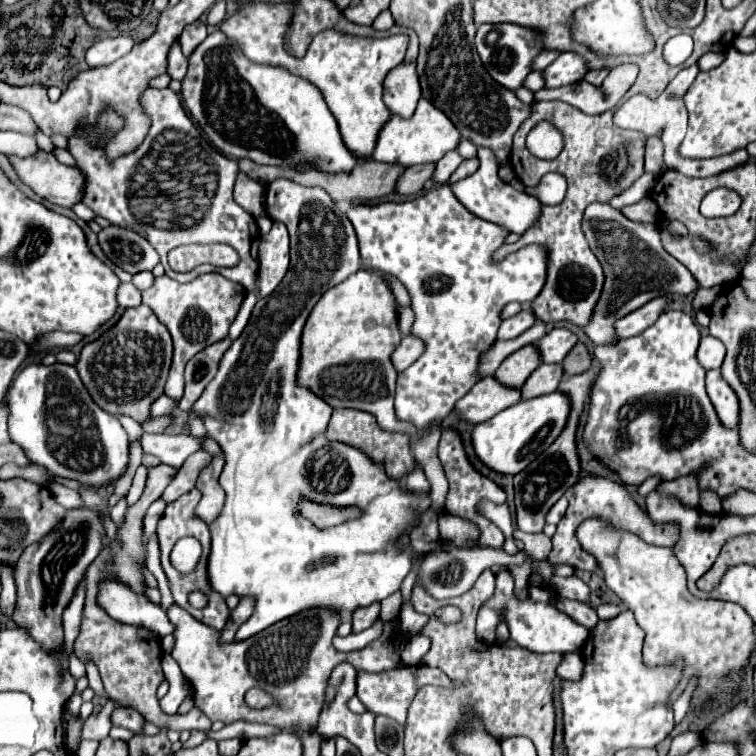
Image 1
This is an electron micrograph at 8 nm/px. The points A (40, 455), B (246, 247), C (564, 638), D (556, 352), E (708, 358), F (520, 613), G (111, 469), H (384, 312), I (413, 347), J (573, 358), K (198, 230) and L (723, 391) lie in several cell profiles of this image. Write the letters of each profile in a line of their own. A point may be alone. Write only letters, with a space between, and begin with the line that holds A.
A G
B K
C F
D
E
H
I
J
L

